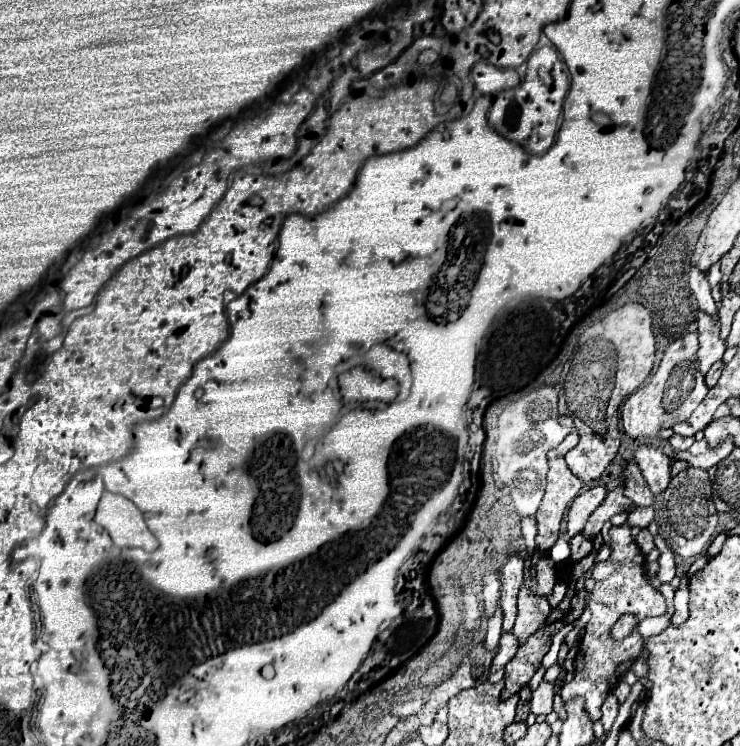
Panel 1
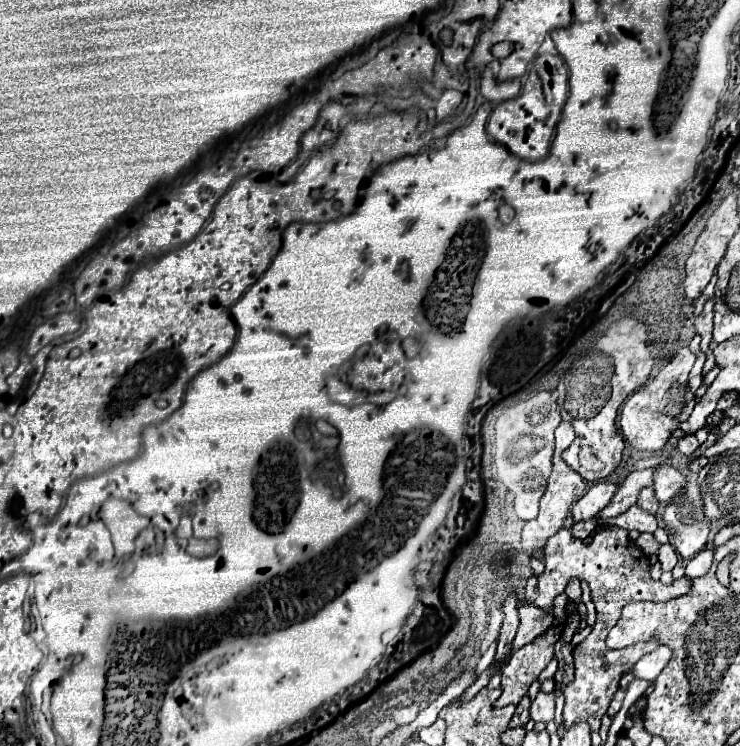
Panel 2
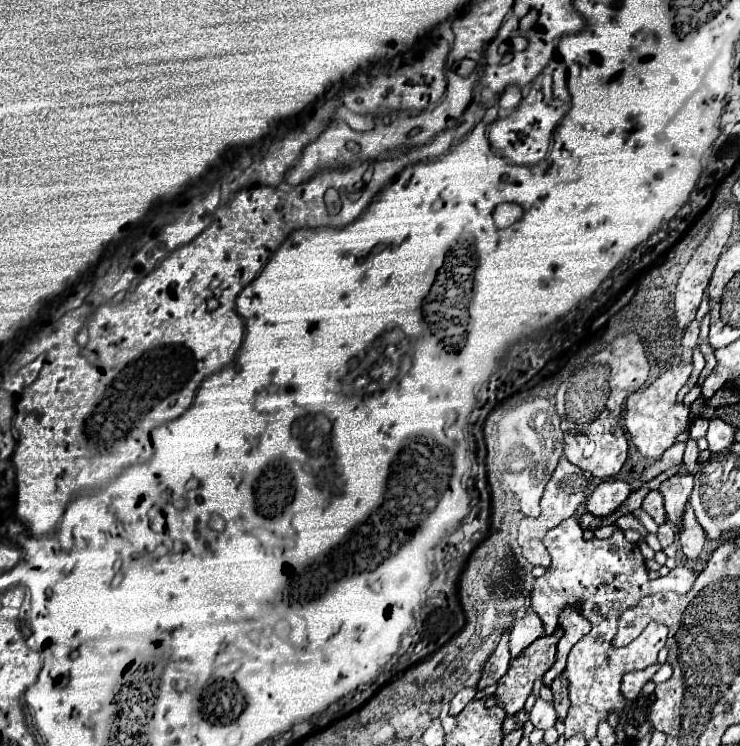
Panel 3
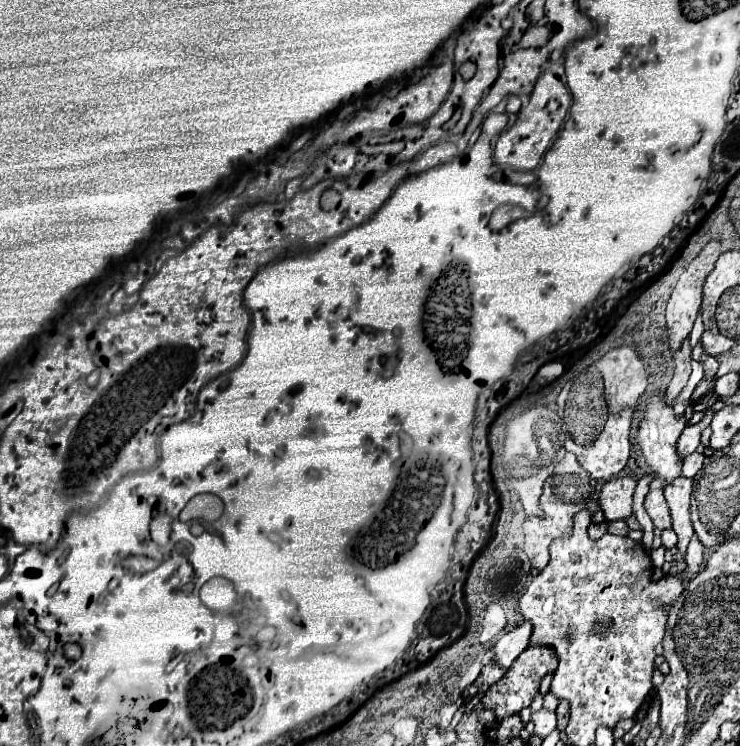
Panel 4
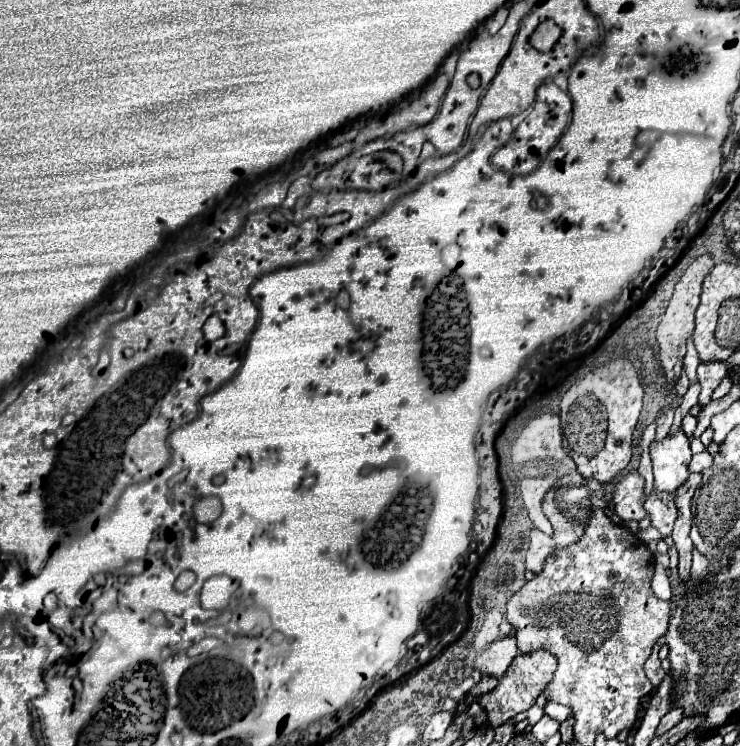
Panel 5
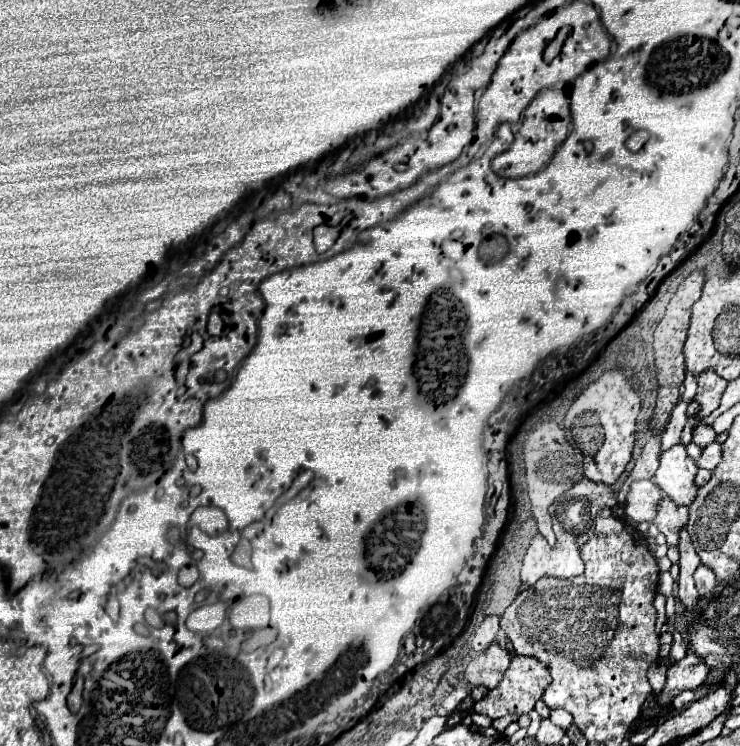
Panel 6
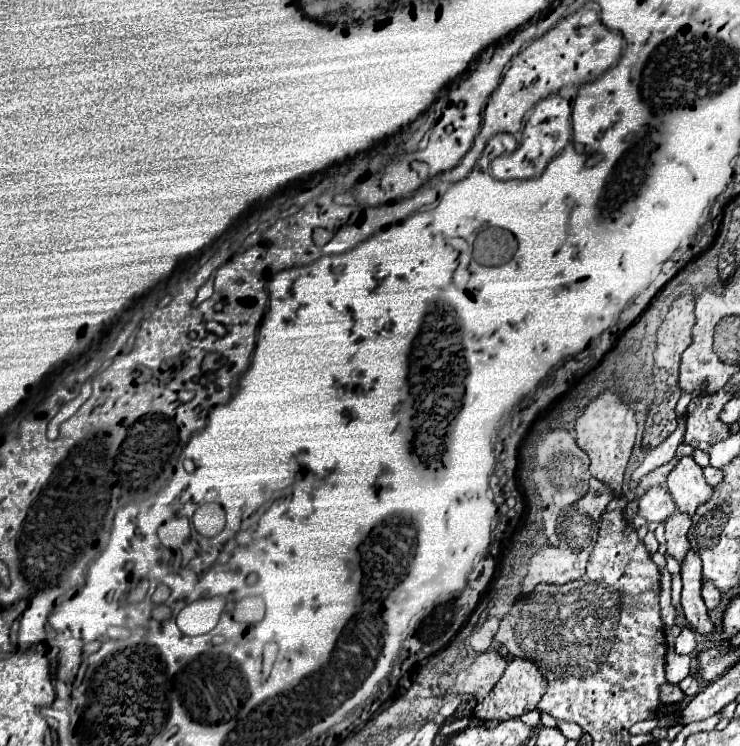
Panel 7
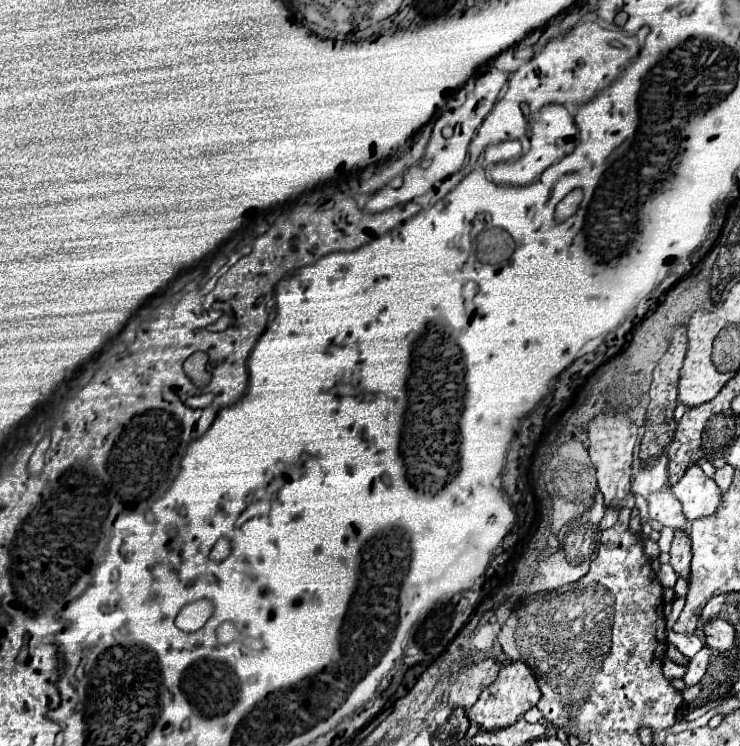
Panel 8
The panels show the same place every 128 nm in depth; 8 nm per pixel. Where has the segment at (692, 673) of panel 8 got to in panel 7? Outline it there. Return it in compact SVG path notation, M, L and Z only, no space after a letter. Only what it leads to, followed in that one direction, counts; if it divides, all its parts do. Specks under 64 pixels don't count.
M686 676L678 686L684 692L684 696L696 696L698 692L698 680L694 676Z

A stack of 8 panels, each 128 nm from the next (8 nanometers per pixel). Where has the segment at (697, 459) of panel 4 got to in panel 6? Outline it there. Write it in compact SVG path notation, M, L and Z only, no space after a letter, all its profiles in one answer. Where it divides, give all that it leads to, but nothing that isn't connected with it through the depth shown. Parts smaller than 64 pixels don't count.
M712 442L708 444L704 450L702 450L702 456L696 460L696 464L700 468L706 468L706 470L714 470L720 462L720 454L722 454L722 444L718 442Z

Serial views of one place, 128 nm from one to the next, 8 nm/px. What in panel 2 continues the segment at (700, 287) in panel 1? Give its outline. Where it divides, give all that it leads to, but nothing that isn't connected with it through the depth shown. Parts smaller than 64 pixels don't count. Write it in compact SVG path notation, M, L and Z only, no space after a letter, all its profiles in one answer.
M708 300L704 304L704 310L700 312L700 316L696 318L696 332L702 336L702 350L706 352L706 366L704 366L704 374L714 366L714 356L710 350L710 342L712 342L712 318L714 318L714 300Z

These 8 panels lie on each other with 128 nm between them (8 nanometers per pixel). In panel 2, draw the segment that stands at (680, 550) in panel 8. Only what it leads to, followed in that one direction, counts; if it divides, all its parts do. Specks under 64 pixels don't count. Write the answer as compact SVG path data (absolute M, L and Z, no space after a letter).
M646 486L646 488L640 490L636 506L640 506L642 510L646 510L646 512L650 512L650 514L656 514L656 512L658 512L660 502L656 500L656 496L654 496L654 488L652 488L652 486Z

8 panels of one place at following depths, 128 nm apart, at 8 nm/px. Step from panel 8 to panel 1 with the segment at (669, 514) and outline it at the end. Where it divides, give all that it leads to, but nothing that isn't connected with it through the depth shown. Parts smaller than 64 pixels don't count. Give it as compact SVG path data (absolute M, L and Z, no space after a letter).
M604 486L590 488L590 490L582 492L580 496L576 496L576 500L572 502L572 506L568 510L568 536L570 538L576 536L578 532L582 532L586 520L602 504L604 498L606 498L606 488Z

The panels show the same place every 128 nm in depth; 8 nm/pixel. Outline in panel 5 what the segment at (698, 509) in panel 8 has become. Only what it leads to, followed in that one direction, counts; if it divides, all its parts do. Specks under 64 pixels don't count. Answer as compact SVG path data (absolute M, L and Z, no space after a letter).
M682 428L668 434L660 442L650 444L650 458L654 466L654 488L660 492L674 492L688 478L688 464L692 458L690 444Z

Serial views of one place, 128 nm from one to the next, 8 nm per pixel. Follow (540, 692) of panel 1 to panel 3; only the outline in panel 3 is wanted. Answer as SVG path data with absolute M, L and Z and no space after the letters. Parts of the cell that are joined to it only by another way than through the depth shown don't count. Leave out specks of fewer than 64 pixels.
M536 698L536 704L530 710L530 722L540 730L548 730L548 728L554 728L556 718L558 716L554 712L554 704L542 698Z

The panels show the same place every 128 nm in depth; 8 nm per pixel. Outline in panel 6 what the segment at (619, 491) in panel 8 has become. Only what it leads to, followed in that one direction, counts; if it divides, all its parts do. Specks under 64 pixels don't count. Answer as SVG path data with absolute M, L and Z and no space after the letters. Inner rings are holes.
M620 370L604 372L596 382L582 388L582 392L574 398L564 418L564 430L570 432L570 442L578 450L582 450L584 476L588 480L614 484L618 476L624 472L632 456L634 426L638 412L640 412L640 396L636 394L636 390L626 380L624 372ZM580 416L596 416L596 424L600 424L600 428L584 430L582 434L572 434L572 430L576 428L576 420L580 420Z

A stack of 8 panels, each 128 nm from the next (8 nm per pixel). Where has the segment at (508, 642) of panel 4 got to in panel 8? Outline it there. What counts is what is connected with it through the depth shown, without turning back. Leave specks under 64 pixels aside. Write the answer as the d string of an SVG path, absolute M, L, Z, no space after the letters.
M486 658L470 668L460 670L454 684L450 686L450 704L470 708L478 700L482 690L496 680L500 668L500 662L496 662L494 658Z

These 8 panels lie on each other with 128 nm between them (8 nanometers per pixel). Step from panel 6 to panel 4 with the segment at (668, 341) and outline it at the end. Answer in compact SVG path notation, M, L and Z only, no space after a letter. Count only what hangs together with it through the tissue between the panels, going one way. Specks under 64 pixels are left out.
M714 238L690 262L690 266L682 272L676 288L672 290L672 296L670 296L668 306L666 306L666 322L668 322L668 334L670 334L670 346L672 346L672 350L678 350L682 346L682 342L688 338L690 330L692 330L692 324L696 320L696 314L698 314L700 302L702 302L702 286L704 286L704 280L712 272L718 256L720 256L720 240Z

